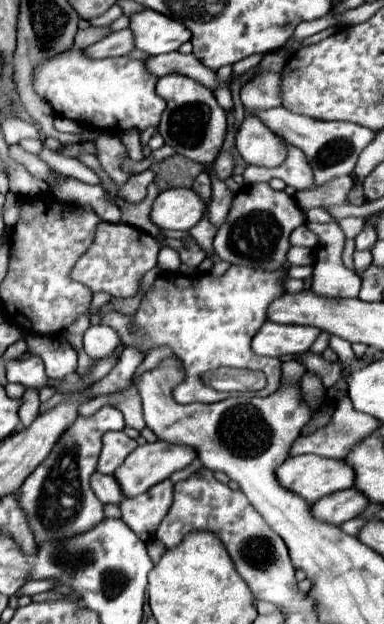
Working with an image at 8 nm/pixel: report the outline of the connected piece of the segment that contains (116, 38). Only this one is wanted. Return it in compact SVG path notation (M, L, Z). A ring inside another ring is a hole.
M129 28L119 30L119 32L111 32L109 36L105 36L103 40L83 48L83 54L89 58L109 58L109 56L123 56L129 50L133 50L133 34Z

